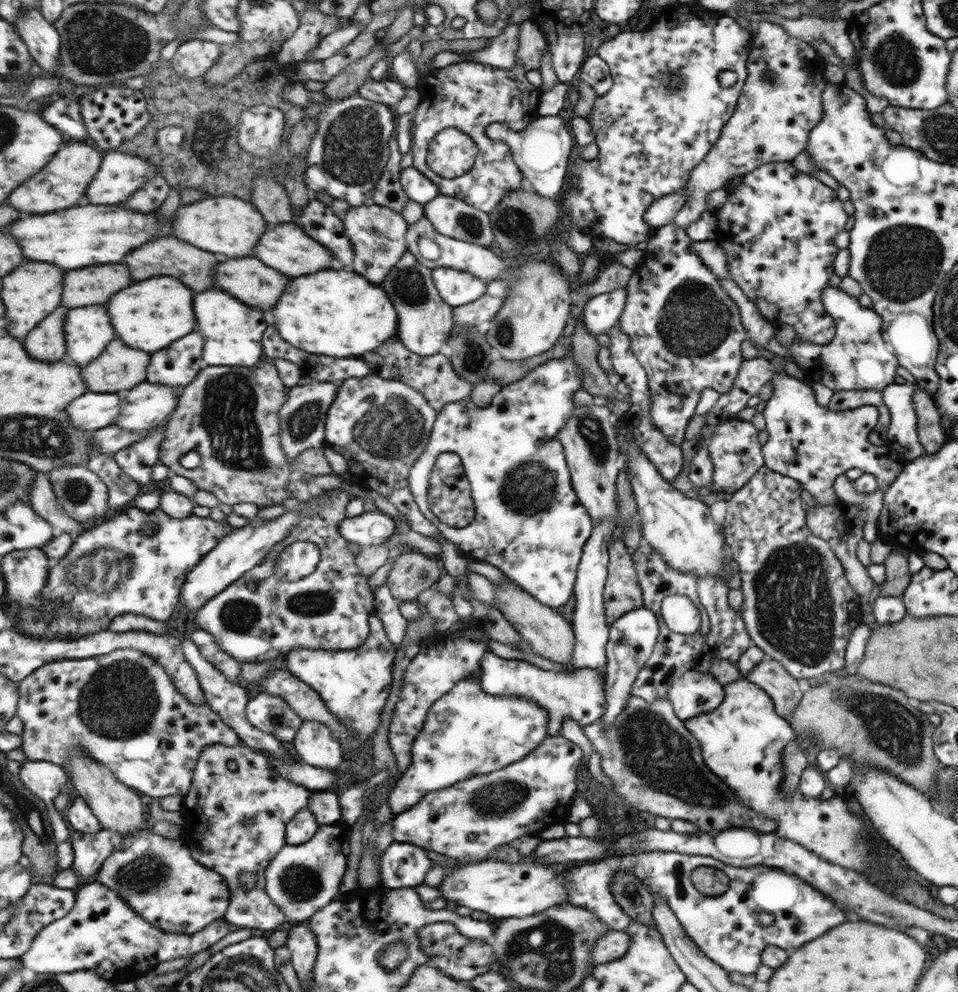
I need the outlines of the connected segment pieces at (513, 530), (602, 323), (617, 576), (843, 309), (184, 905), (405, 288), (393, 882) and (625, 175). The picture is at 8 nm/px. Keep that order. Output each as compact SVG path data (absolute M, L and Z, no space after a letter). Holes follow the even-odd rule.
M570 353L561 359L548 360L529 371L520 380L501 386L499 392L493 395L491 402L485 408L477 408L468 397L455 403L443 405L437 412L433 430L430 432L429 442L422 454L415 460L415 466L411 469L411 490L415 495L415 504L422 511L423 517L437 526L440 536L457 545L457 550L466 558L477 559L495 566L508 580L511 580L549 608L561 606L569 600L571 588L574 588L573 580L577 578L577 562L579 562L579 556L582 556L581 550L585 550L583 544L586 544L586 540L590 538L589 532L592 531L591 518L589 518L586 508L578 501L570 485L570 476L562 446L559 446L559 444L551 446L553 436L559 435L565 421L571 414L572 408L575 407L573 401L571 401L571 395L577 390L584 390L580 382L581 373L574 365L572 353Z
M615 289L596 294L591 298L581 316L583 328L591 335L607 334L613 324L618 323L625 305L626 290Z
M621 540L613 541L608 546L602 601L608 623L613 622L625 612L642 606L642 589L637 584L633 560Z
M827 288L823 292L827 312L835 316L837 330L834 338L824 345L811 344L794 338L789 344L789 356L809 382L826 386L831 391L875 390L881 391L895 378L895 357L889 344L881 336L882 318L870 308L862 308L857 298L845 290Z
M151 828L139 830L134 834L125 836L121 840L120 845L116 846L115 850L111 853L111 856L107 858L106 863L103 864L101 871L99 871L96 876L96 880L119 892L119 894L151 924L173 934L195 934L195 932L202 931L205 927L209 927L210 924L214 923L216 920L225 918L233 899L233 889L230 887L229 881L222 874L197 862L197 860L193 858L193 855L191 855L191 849L180 839L171 839L166 838L166 836L161 836L160 834L155 834L152 832Z
M409 251L381 285L390 296L392 305L398 310L398 338L418 356L431 356L438 352L441 343L447 340L453 322L453 308L441 300L430 272L429 268L417 262L415 254Z
M395 841L381 858L383 886L393 890L417 886L432 864L425 856L425 849L413 843Z
M678 2L676 4L669 3L661 7L660 11L653 17L651 23L645 28L634 31L621 30L616 35L609 35L608 38L606 36L597 38L591 52L596 54L608 66L612 85L603 96L595 97L589 114L586 114L584 118L593 131L593 138L598 148L598 154L592 160L584 160L578 157L575 159L574 167L571 169L571 176L577 178L577 182L574 185L568 185L566 195L563 195L562 201L559 201L563 203L563 208L566 210L564 222L570 220L571 224L577 226L581 232L587 233L587 236L591 240L608 238L613 242L631 247L638 242L649 241L654 229L651 229L650 225L646 223L645 214L649 210L650 204L662 196L670 195L675 191L679 193L683 191L683 188L686 188L690 178L690 171L693 171L706 158L710 148L717 142L723 126L725 126L733 114L742 87L745 84L747 76L746 60L749 56L751 42L754 39L753 34L755 34L755 29L752 29L750 34L746 33L735 23L734 15L708 11L701 8L698 3L688 4ZM721 70L728 70L737 74L737 82L731 88L725 88L725 90L719 88L717 73L721 72Z

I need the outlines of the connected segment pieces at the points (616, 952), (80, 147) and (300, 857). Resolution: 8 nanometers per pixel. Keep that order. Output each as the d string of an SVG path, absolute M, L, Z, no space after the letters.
M607 930L593 944L590 964L611 962L625 955L630 946L630 935L622 930Z
M73 140L64 143L55 155L55 160L51 160L51 164L43 168L43 174L27 180L27 184L23 184L17 192L11 194L11 206L31 214L49 214L77 206L81 200L87 200L83 198L83 192L87 192L95 180L95 175L101 170L103 155L103 151L89 142Z
M341 822L320 825L309 842L300 845L287 844L266 871L266 891L271 900L286 913L286 920L299 924L308 922L337 898L341 897L341 884L347 872L347 856L351 854L348 836L351 827Z

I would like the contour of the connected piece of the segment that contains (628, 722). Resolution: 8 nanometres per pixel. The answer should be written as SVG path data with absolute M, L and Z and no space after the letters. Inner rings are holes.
M629 695L624 709L611 726L597 720L581 728L600 759L601 772L615 793L649 816L679 818L695 824L700 832L726 828L750 828L757 832L775 830L772 818L739 804L734 790L715 776L702 760L701 746L687 732L683 721L674 716L668 699L653 702ZM739 824L739 826L737 826Z

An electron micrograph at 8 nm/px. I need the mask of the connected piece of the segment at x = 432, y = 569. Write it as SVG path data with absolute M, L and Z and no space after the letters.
M418 550L401 553L388 576L388 587L401 603L417 600L420 592L439 580L439 568Z

